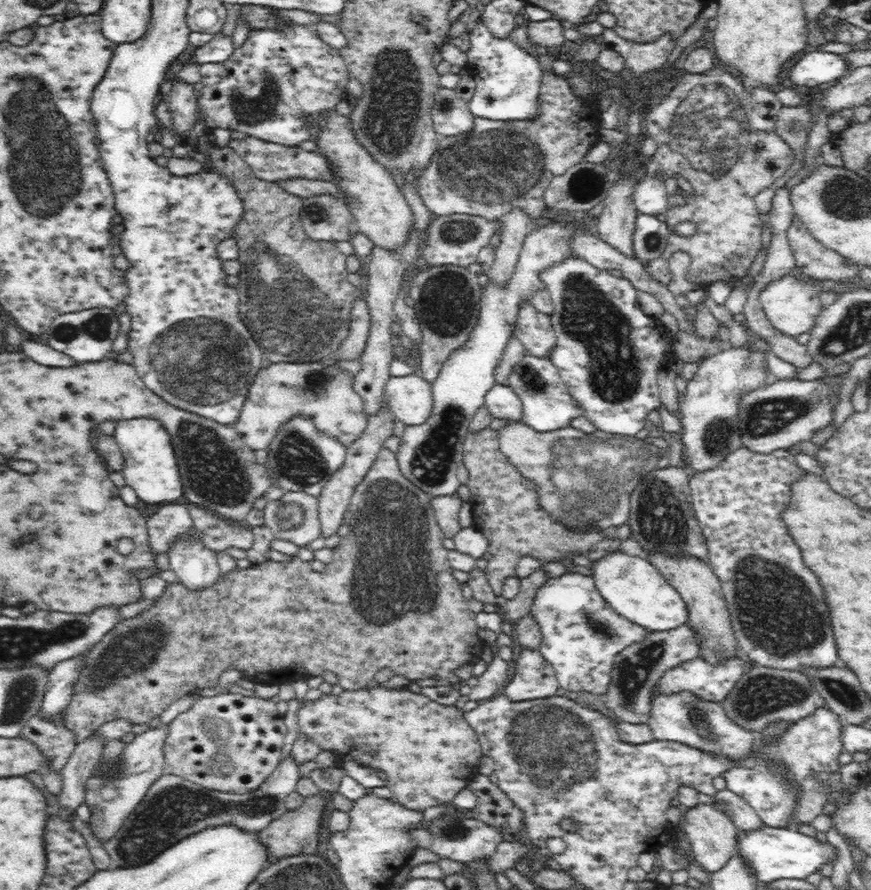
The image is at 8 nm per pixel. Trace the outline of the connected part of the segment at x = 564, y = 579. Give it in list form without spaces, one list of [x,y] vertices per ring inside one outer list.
[[[566,572],[559,578],[549,579],[543,584],[531,607],[532,619],[539,626],[543,642],[539,652],[554,667],[559,686],[572,692],[588,691],[592,694],[606,694],[610,686],[611,670],[615,657],[624,648],[646,639],[650,631],[634,625],[618,614],[595,589],[595,582],[590,575]]]

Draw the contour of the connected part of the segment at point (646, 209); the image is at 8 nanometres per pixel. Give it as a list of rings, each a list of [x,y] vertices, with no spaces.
[[[642,180],[634,185],[632,203],[639,213],[650,216],[664,214],[670,206],[669,200],[669,189],[662,181]]]

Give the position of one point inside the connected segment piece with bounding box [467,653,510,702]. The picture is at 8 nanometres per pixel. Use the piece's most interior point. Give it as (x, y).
(488, 683)

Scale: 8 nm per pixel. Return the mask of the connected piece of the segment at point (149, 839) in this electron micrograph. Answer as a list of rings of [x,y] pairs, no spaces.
[[[291,754],[286,756],[258,788],[244,792],[210,790],[166,771],[152,783],[117,834],[103,844],[111,857],[109,869],[138,869],[148,865],[166,849],[212,825],[232,823],[244,831],[260,832],[287,811],[287,796],[295,790],[300,778],[298,765],[292,760]]]

